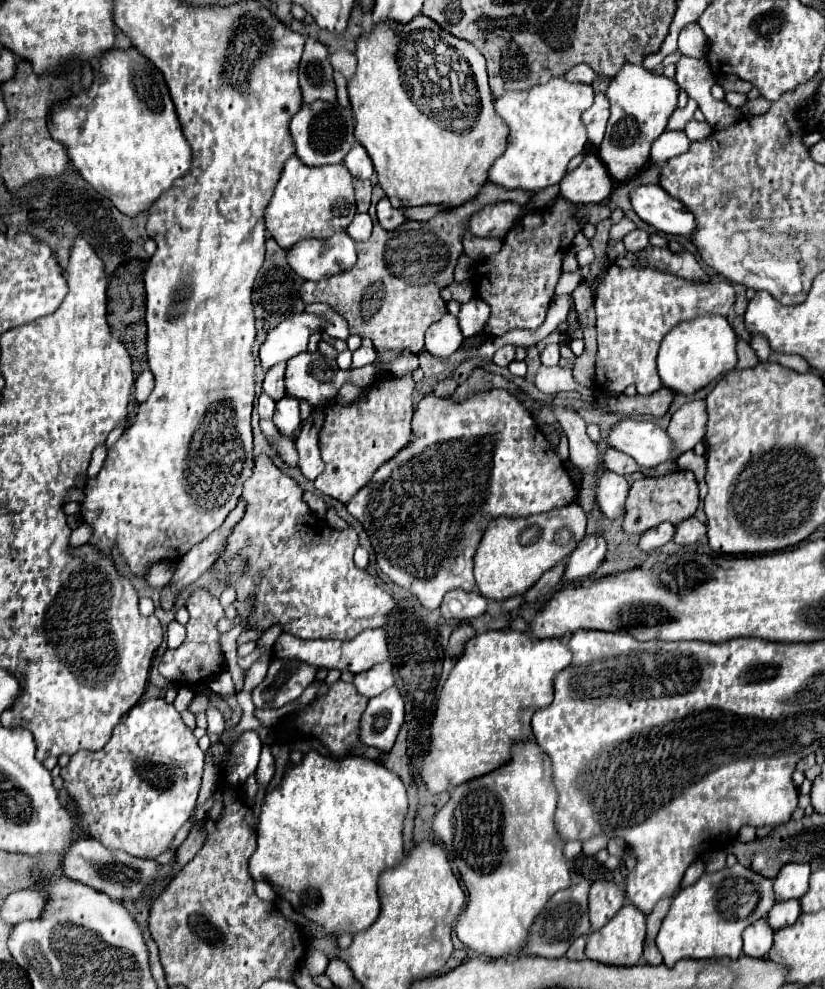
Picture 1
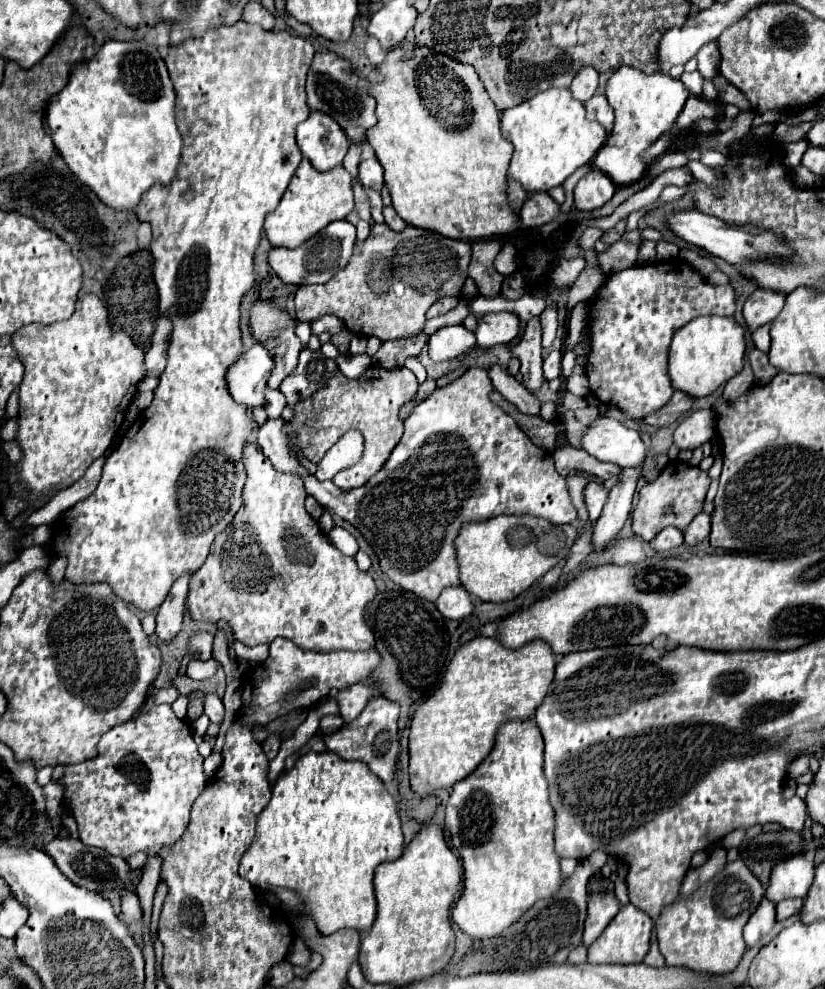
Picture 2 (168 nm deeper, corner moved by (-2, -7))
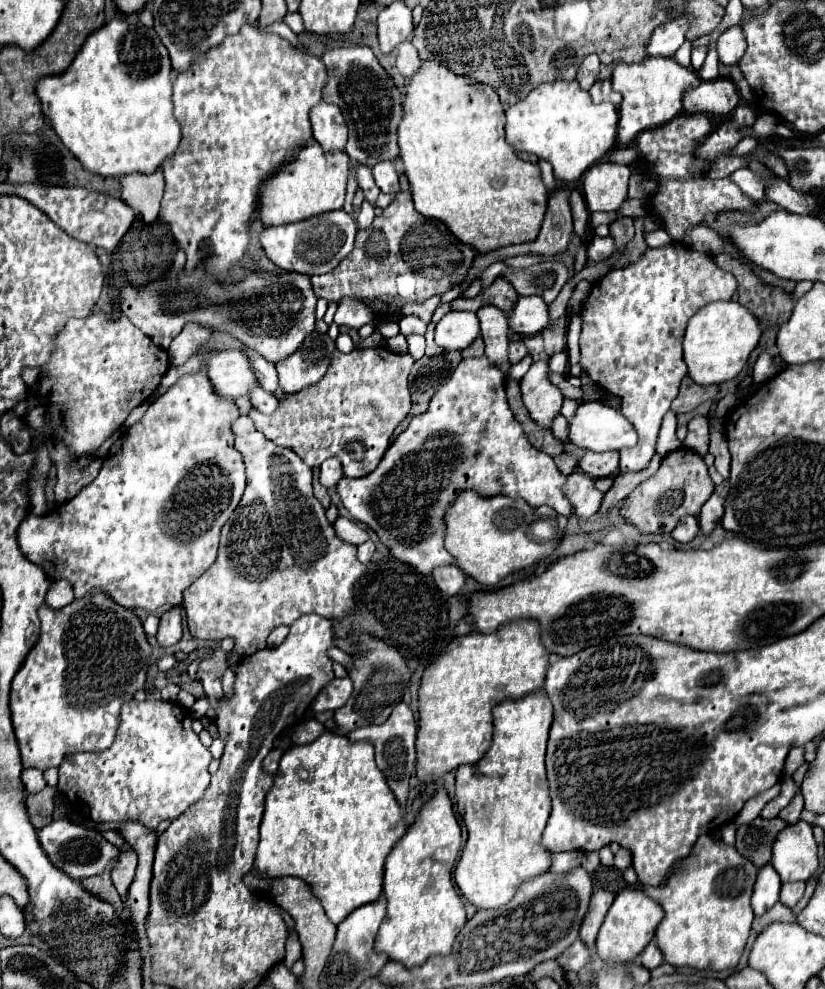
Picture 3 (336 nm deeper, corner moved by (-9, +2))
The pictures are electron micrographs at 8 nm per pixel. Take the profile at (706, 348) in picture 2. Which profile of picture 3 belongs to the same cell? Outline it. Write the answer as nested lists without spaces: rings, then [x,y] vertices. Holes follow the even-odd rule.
[[[715,301],[699,309],[685,331],[683,359],[689,367],[689,377],[699,385],[719,385],[731,381],[745,367],[749,353],[757,347],[761,337],[759,321],[745,307],[735,301]]]

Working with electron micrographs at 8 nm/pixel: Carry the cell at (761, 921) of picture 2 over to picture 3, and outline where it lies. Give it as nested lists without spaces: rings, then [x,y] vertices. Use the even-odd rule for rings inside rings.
[[[769,863],[759,871],[759,879],[753,889],[753,897],[751,897],[753,913],[757,917],[765,915],[765,911],[769,911],[779,901],[779,891],[781,891],[781,879],[773,869],[773,865]]]

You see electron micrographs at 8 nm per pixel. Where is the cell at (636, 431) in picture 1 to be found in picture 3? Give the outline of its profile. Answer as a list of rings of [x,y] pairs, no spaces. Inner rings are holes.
[[[599,401],[579,405],[575,419],[569,425],[569,437],[575,445],[589,449],[589,451],[621,451],[623,447],[635,447],[637,445],[637,431],[627,421],[627,417],[623,417],[621,411],[607,407]]]

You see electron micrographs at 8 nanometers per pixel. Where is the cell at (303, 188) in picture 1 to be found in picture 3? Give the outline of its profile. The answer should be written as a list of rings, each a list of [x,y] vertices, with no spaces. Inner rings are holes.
[[[311,141],[303,151],[299,151],[295,161],[281,167],[267,181],[267,185],[261,187],[259,219],[267,227],[279,227],[299,223],[327,211],[343,209],[347,175],[349,175],[349,155],[345,151],[335,151],[335,155],[327,155],[315,141]]]

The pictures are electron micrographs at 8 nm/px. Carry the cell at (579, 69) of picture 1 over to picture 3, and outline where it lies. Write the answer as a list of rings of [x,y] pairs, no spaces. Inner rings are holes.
[[[587,55],[577,71],[577,83],[581,85],[581,89],[587,91],[597,81],[597,77],[599,77],[599,57]]]

